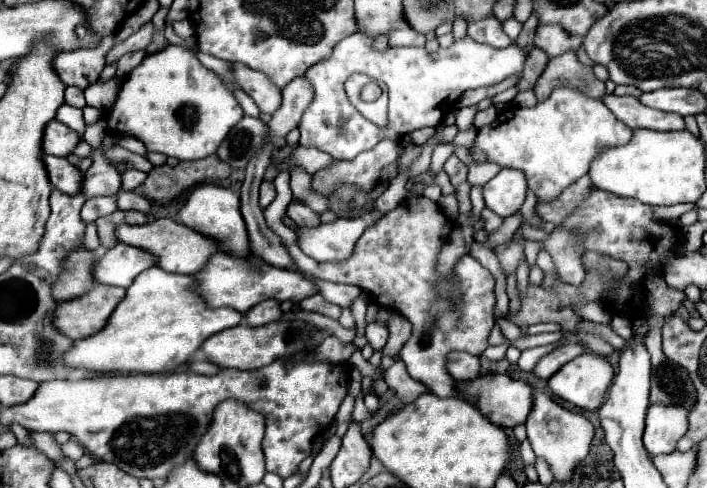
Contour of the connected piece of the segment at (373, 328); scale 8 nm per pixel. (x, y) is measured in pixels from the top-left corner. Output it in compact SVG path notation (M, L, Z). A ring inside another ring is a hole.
M367 323L365 335L367 335L371 347L373 347L375 351L379 351L379 349L383 349L385 343L387 343L389 329L387 329L387 325L381 325L381 323Z

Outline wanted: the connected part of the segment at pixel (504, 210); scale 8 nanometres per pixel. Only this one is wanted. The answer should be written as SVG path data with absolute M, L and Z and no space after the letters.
M501 169L485 187L485 203L501 217L517 213L527 197L527 177L517 169Z

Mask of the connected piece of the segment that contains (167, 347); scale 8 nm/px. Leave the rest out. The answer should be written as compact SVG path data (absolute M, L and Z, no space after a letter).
M151 267L127 289L125 299L109 317L105 329L77 341L65 361L71 367L95 373L167 373L185 363L207 337L239 325L241 319L243 313L235 309L209 307L195 291L193 275Z

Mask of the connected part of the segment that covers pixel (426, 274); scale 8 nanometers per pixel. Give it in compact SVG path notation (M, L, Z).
M279 173L275 177L275 187L277 187L277 197L273 199L273 203L269 207L263 209L265 213L265 221L269 225L269 229L281 237L287 253L293 259L293 265L299 267L299 271L323 279L323 281L333 281L333 283L347 283L347 285L357 285L361 287L365 293L369 293L381 307L389 305L389 309L401 313L403 317L407 317L413 325L413 335L409 337L409 341L403 345L399 357L405 361L407 371L413 379L421 381L431 393L439 395L439 397L461 397L457 387L455 387L455 379L447 373L447 355L451 351L473 351L473 347L487 347L487 335L493 329L495 317L493 317L493 307L495 307L495 279L489 273L489 269L485 269L475 257L471 255L463 255L457 265L457 277L459 277L459 295L463 299L463 307L457 315L455 311L455 303L449 301L449 291L453 289L453 281L445 281L445 283L437 283L439 277L435 273L435 263L437 263L437 255L441 251L441 247L445 245L453 223L447 221L447 217L437 209L437 205L429 199L407 199L403 201L399 207L395 207L393 211L385 213L379 221L375 221L371 227L365 229L365 233L357 239L353 253L345 259L345 261L337 261L337 263L319 263L313 261L311 257L307 257L305 253L301 253L295 245L295 233L293 229L289 229L287 225L283 225L281 217L283 217L283 199L293 199L291 187L289 187L289 173Z

